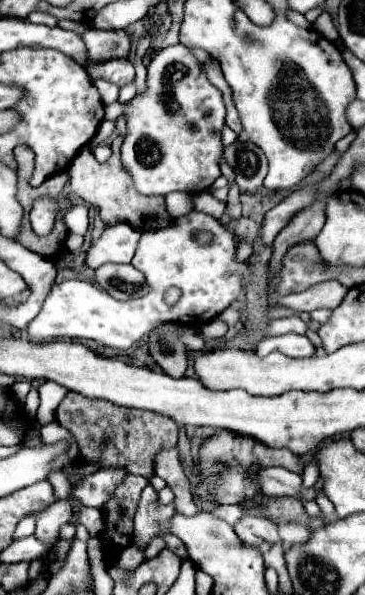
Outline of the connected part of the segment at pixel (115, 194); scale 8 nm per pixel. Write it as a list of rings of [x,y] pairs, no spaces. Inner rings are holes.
[[[115,138],[113,140],[113,144],[111,144],[113,154],[103,164],[93,160],[93,154],[91,154],[88,145],[83,146],[77,156],[75,156],[75,160],[71,162],[71,166],[69,166],[69,188],[71,188],[71,192],[77,198],[89,202],[93,208],[97,208],[101,220],[107,226],[113,226],[117,222],[127,222],[135,230],[141,230],[141,232],[151,232],[151,230],[159,230],[159,228],[171,226],[173,220],[169,218],[169,214],[165,210],[165,200],[163,198],[155,198],[155,196],[143,196],[143,194],[139,194],[135,190],[133,178],[125,170],[123,162],[121,162],[121,156],[119,156],[121,144],[123,144],[123,138]]]

